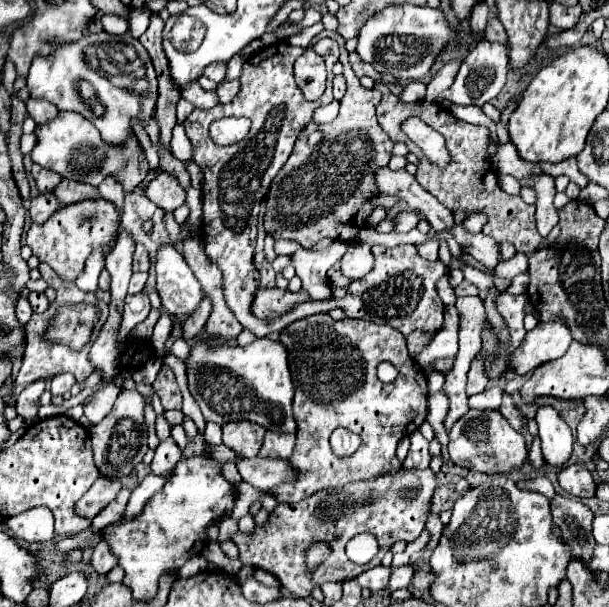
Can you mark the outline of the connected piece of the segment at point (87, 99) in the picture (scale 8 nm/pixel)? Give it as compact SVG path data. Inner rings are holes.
M88 34L86 38L80 38L78 42L64 42L54 52L34 58L34 62L30 66L30 72L26 76L28 88L30 88L34 98L50 100L54 106L58 106L58 110L72 110L72 112L78 112L78 114L86 116L100 130L100 134L102 134L102 138L106 142L120 144L132 132L132 128L130 128L130 118L132 116L136 116L142 124L152 116L152 110L154 110L154 104L156 104L156 96L158 96L156 72L154 72L154 66L150 62L150 56L140 46L140 42L136 42L136 52L142 58L144 68L146 68L146 80L148 80L146 98L138 98L138 94L134 94L132 90L112 86L112 82L106 76L102 76L96 70L92 70L88 66L88 62L86 62L86 50L92 48L92 36L94 34ZM96 102L100 106L106 106L106 114L98 116L94 112L94 104Z

